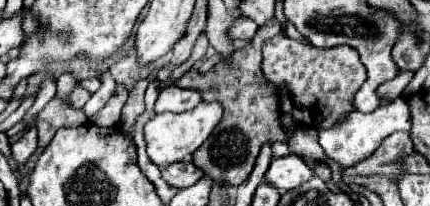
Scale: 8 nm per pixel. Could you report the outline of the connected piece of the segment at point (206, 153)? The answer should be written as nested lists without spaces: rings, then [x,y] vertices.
[[[272,18],[266,26],[262,26],[254,40],[236,50],[232,54],[232,62],[218,62],[212,66],[206,74],[198,74],[196,68],[190,68],[180,80],[180,88],[192,88],[202,94],[204,100],[216,100],[224,108],[222,122],[214,128],[214,134],[192,154],[192,162],[204,170],[214,182],[222,186],[240,186],[252,172],[256,156],[266,140],[270,142],[286,142],[290,144],[294,154],[304,154],[310,160],[326,164],[332,172],[332,181],[338,187],[342,187],[342,172],[345,167],[328,158],[324,150],[318,144],[318,132],[314,126],[298,128],[294,134],[286,134],[278,122],[280,116],[280,100],[276,86],[268,84],[268,80],[262,74],[262,46],[268,38],[274,38],[280,32],[280,24],[276,18]]]

